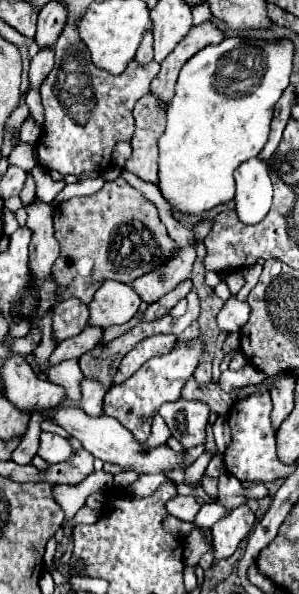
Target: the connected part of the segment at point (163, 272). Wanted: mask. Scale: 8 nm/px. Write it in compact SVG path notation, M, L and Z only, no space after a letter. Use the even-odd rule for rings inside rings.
M195 246L177 248L175 256L167 260L167 264L149 274L139 276L133 282L135 292L139 292L141 300L155 302L161 296L165 296L169 290L173 290L181 280L187 280L191 276L191 268L195 262Z

